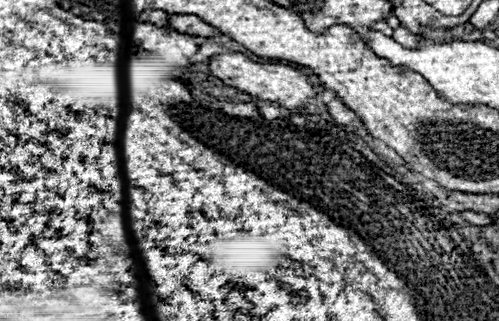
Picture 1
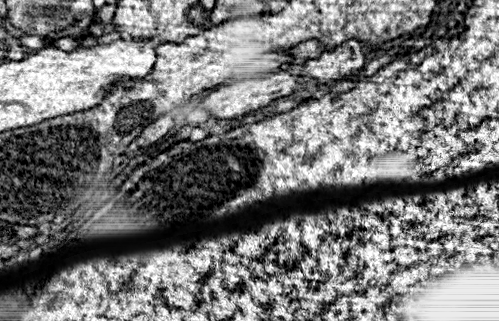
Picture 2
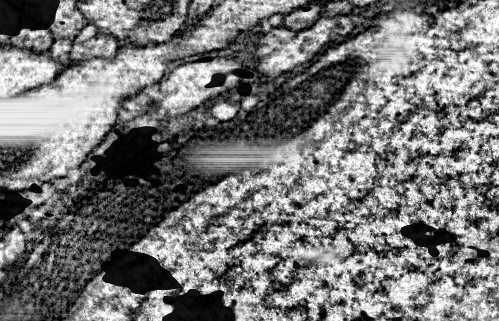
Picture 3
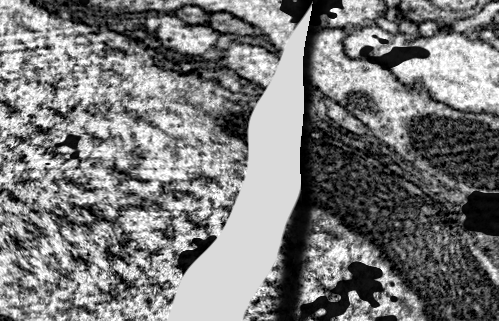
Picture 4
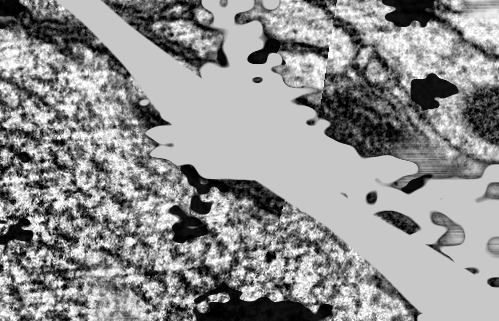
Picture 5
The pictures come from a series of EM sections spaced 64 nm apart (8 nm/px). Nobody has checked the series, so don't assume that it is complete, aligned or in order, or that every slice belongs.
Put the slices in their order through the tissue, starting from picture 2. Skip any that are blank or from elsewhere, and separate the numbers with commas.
2, 4, 1, 5, 3

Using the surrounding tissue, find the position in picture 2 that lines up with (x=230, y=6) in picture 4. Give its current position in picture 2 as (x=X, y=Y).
(x=282, y=38)

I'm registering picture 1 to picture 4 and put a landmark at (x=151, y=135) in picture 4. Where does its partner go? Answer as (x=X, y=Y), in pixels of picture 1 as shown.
(x=140, y=145)

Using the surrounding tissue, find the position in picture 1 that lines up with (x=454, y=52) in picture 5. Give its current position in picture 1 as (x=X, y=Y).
(x=419, y=92)

